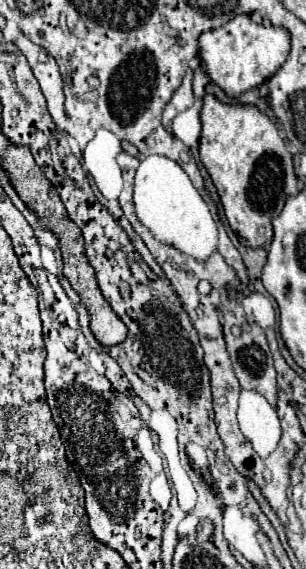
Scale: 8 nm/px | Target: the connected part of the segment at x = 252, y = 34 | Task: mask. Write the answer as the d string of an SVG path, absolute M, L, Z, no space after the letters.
M236 16L222 28L204 32L198 40L198 48L208 78L220 86L228 98L238 98L240 94L266 82L284 64L290 42L286 30L254 24L250 16Z

